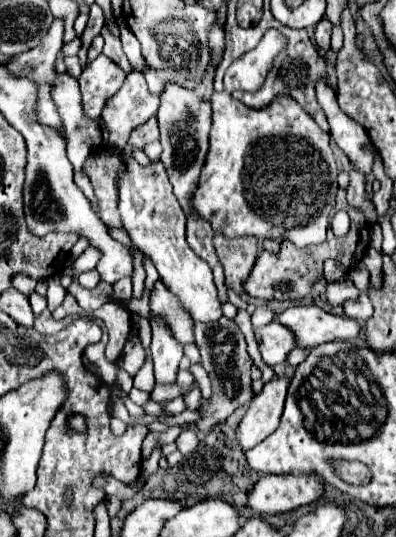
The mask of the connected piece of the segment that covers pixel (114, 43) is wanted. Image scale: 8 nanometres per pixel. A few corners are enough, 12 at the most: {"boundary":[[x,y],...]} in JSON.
{"boundary":[[106,26],[102,54],[114,60],[126,74],[132,72],[130,62],[118,38],[110,36]]}

